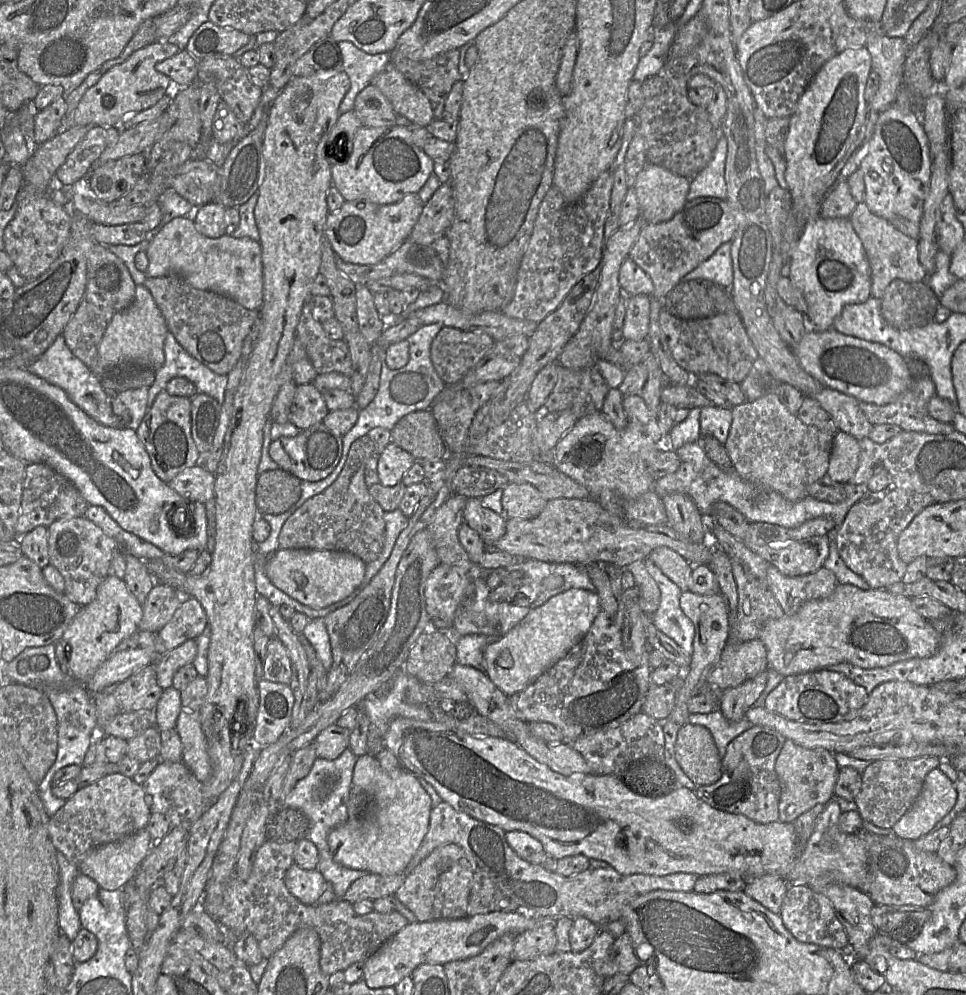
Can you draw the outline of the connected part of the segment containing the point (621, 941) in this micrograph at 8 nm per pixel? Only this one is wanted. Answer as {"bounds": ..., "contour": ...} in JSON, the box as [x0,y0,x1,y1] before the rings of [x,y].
{"bounds":[601,932,639,979],"contour":[[[624,932],[614,939],[607,959],[601,966],[601,976],[604,979],[619,973],[629,976],[639,965],[631,938]]]}

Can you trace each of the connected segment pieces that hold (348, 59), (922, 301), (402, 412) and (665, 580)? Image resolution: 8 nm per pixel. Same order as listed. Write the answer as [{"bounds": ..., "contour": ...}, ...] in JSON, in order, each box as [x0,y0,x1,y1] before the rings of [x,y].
[{"bounds":[337,42,391,115],"contour":[[[351,42],[337,43],[342,54],[344,72],[350,79],[350,88],[343,98],[339,115],[354,110],[357,95],[371,84],[373,78],[391,67],[390,53],[367,54]]]},{"bounds":[880,280,940,330],"contour":[[[894,280],[880,299],[881,313],[893,327],[908,330],[934,322],[940,306],[939,298],[926,281]]]},{"bounds":[258,323,446,555],"contour":[[[439,323],[421,326],[416,332],[411,334],[406,340],[409,343],[409,361],[396,370],[390,369],[385,362],[382,363],[379,389],[373,400],[363,409],[359,410],[359,415],[355,425],[343,435],[343,451],[341,459],[333,472],[326,478],[311,482],[301,481],[301,497],[287,512],[277,515],[258,513],[270,524],[270,534],[268,538],[258,544],[258,551],[263,555],[271,555],[278,548],[278,537],[285,521],[308,499],[322,493],[339,477],[350,450],[352,443],[358,438],[368,435],[369,431],[375,427],[392,430],[396,423],[409,413],[427,410],[433,404],[434,399],[445,389],[446,384],[439,377],[431,361],[431,345],[443,325]]]},{"bounds":[642,557,695,657],"contour":[[[648,557],[642,561],[660,590],[660,602],[657,610],[651,615],[651,621],[690,657],[693,652],[695,628],[680,607],[679,597],[682,591]]]}]

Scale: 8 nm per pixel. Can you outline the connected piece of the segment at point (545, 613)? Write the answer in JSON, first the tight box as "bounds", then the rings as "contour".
{"bounds":[483,588,602,697],"contour":[[[571,588],[551,597],[543,605],[531,610],[503,637],[488,643],[483,649],[484,672],[508,697],[524,690],[546,670],[578,644],[586,635],[598,613],[602,610],[598,595],[593,591]]]}

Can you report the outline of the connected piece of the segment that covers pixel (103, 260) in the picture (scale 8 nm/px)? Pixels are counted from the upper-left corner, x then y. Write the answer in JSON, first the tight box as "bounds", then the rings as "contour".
{"bounds":[61,242,137,374],"contour":[[[94,242],[87,261],[87,282],[81,302],[61,335],[71,352],[95,374],[98,348],[112,317],[132,304],[137,285],[124,262],[101,243]]]}

